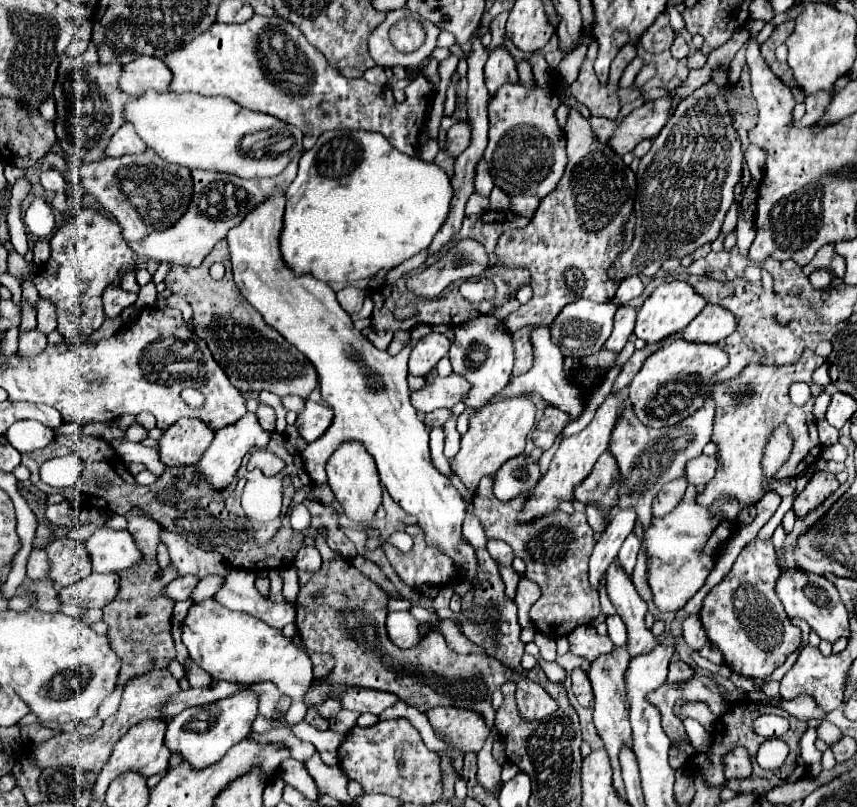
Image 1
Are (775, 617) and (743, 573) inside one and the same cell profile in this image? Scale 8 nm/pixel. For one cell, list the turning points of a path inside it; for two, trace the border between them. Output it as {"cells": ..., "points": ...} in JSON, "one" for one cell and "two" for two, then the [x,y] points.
{"cells":"one","points":[[742,574]]}

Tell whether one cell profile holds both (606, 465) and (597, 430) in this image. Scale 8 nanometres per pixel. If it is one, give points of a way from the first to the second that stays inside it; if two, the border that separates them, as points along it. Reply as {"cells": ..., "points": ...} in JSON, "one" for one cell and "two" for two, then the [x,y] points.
{"cells":"two","points":[[576,499],[574,495],[575,488],[586,481],[587,476],[594,470],[594,465],[597,463],[599,456],[608,449]]}

